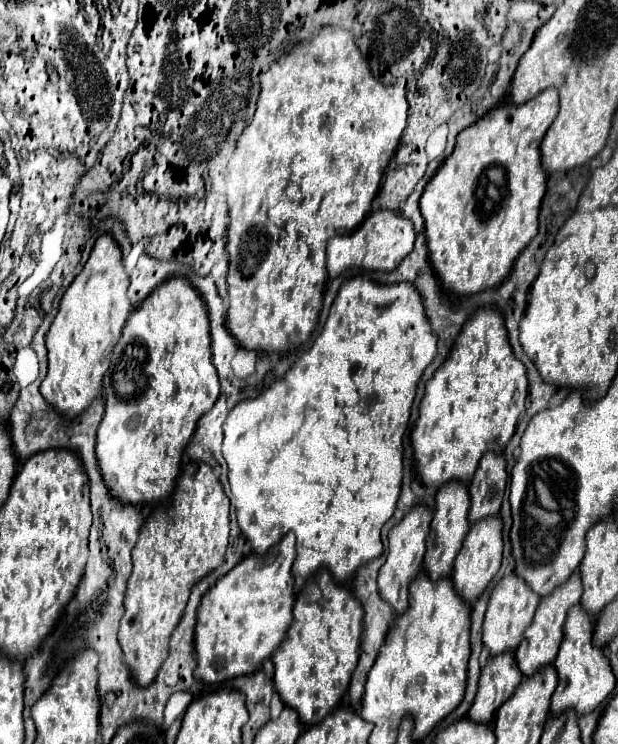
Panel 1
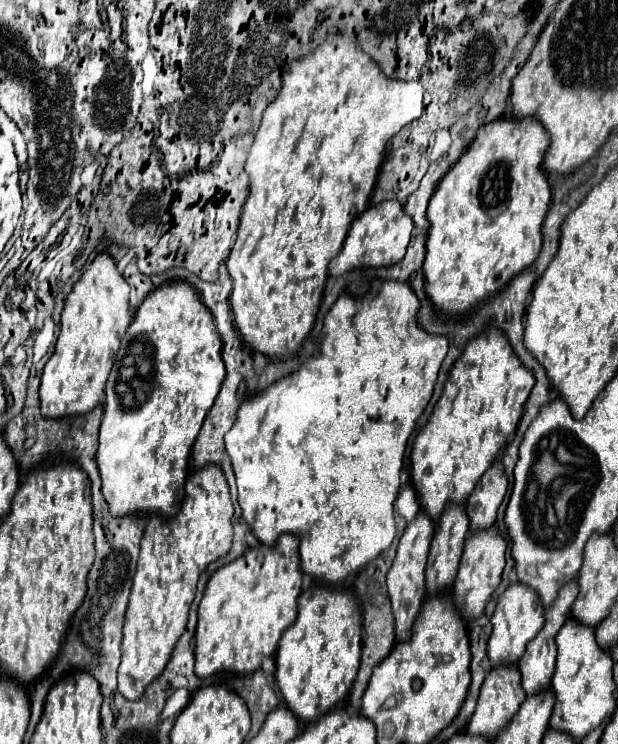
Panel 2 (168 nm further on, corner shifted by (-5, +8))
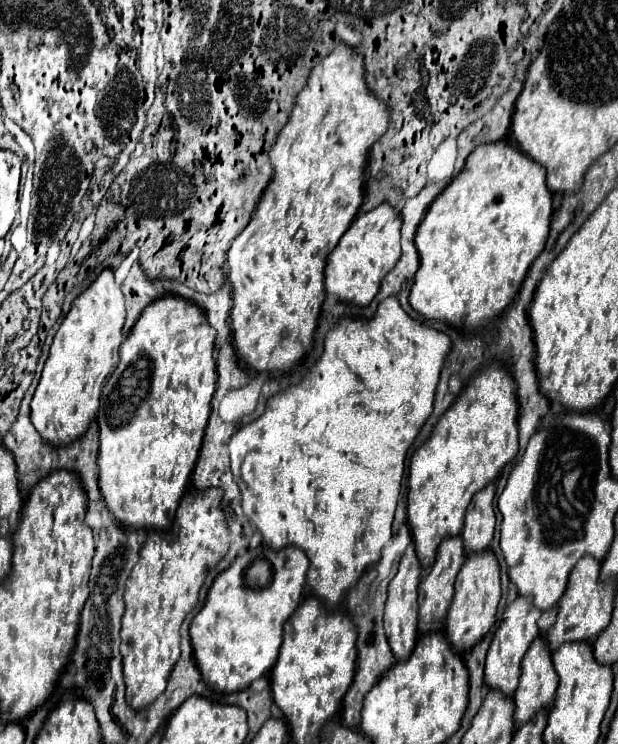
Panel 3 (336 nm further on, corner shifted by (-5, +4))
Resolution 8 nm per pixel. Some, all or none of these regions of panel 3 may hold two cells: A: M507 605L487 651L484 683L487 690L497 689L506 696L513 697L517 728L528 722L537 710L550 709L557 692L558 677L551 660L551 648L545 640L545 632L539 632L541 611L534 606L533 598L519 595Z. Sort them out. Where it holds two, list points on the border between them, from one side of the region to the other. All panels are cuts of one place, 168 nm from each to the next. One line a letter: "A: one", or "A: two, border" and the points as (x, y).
A: two, border (540, 632), (523, 655), (519, 680), (513, 691), (513, 696)

